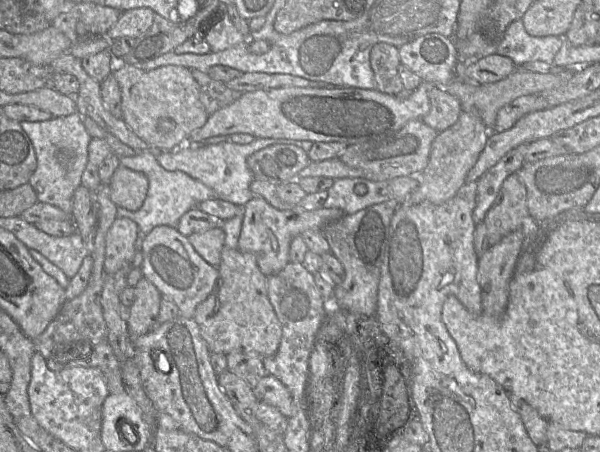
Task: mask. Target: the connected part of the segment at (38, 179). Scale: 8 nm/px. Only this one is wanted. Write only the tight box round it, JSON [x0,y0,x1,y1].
[19,112,92,217]

